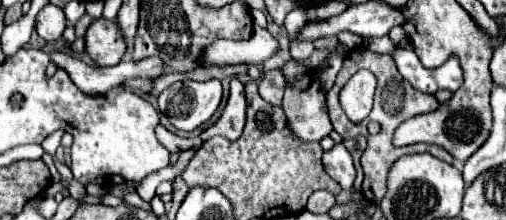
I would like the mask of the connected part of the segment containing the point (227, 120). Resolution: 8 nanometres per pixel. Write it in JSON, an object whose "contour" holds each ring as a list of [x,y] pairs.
{"contour":[[[231,79],[231,95],[229,95],[229,101],[227,101],[227,107],[223,111],[223,115],[219,117],[219,121],[215,125],[211,125],[209,129],[205,129],[199,137],[203,141],[215,137],[215,135],[221,135],[229,141],[235,141],[243,127],[245,127],[245,91],[243,91],[243,83],[239,79]]]}

